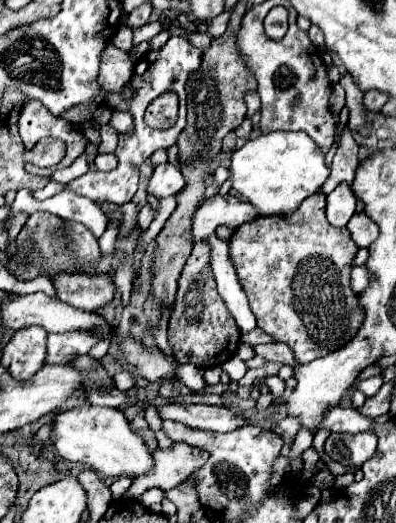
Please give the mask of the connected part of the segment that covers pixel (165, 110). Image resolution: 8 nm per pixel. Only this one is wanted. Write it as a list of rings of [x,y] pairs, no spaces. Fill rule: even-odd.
[[[163,92],[161,96],[157,96],[147,112],[145,112],[145,124],[151,128],[171,128],[171,124],[175,124],[177,120],[177,112],[179,112],[179,98],[175,92]]]

